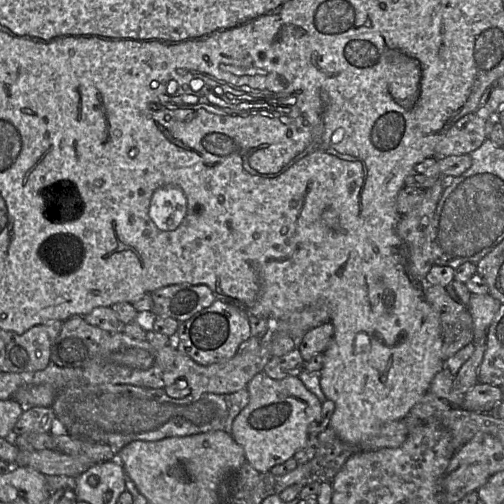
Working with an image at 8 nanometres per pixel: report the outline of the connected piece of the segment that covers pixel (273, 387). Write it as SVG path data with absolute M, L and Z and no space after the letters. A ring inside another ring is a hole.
M263 371L257 373L246 388L249 392L249 402L234 419L230 434L244 449L246 462L259 472L270 472L272 467L283 464L306 446L309 425L319 417L322 403L298 376L274 380Z

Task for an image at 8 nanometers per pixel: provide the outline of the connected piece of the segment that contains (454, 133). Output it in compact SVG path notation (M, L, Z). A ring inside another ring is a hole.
M478 113L460 118L438 142L434 158L470 154L486 140L491 119L484 119Z

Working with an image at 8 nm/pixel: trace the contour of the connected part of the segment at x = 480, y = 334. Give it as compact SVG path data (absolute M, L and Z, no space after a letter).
M471 294L468 310L473 319L473 342L485 342L487 330L501 303L490 294Z

